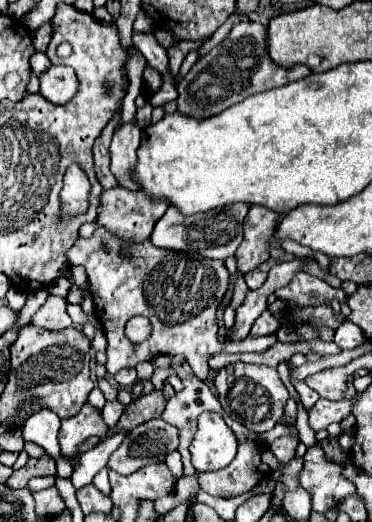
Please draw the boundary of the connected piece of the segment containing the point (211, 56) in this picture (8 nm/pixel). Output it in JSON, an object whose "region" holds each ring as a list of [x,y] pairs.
{"region":[[[241,21],[237,23],[231,33],[205,57],[201,57],[191,71],[185,75],[185,81],[177,85],[179,97],[177,105],[181,113],[187,113],[195,119],[205,119],[215,113],[225,111],[227,107],[243,101],[249,95],[283,87],[295,79],[307,77],[311,71],[307,67],[295,67],[295,69],[283,69],[275,67],[267,55],[267,43],[265,43],[265,27],[255,21]]]}

